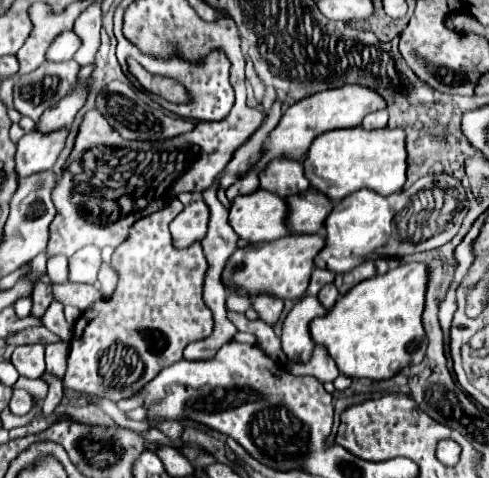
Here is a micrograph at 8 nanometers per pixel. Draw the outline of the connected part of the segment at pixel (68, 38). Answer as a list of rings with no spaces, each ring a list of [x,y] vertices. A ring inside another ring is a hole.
[[[62,32],[52,46],[46,50],[46,60],[48,62],[66,62],[74,56],[74,52],[80,46],[80,38],[74,32]]]

